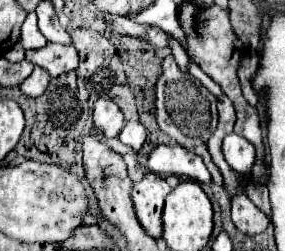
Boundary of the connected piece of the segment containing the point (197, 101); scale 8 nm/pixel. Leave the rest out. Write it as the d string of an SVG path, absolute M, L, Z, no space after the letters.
M167 55L163 59L163 73L159 75L157 85L155 85L155 119L157 119L159 129L165 135L169 135L187 151L193 151L203 159L209 173L213 175L215 185L223 185L223 177L207 151L207 141L217 127L217 97L209 93L203 85L191 83L189 77L183 71L179 71L173 55Z

